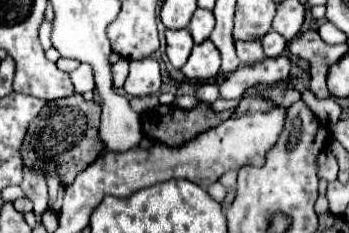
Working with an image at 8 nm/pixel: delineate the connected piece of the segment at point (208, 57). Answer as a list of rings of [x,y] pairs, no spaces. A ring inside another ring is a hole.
[[[206,39],[200,45],[194,45],[186,65],[180,69],[188,79],[214,79],[220,69],[220,53],[214,43]]]

